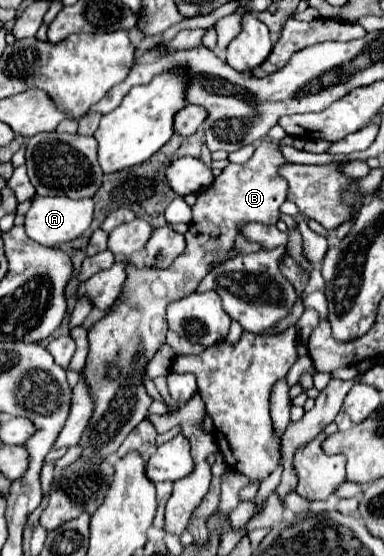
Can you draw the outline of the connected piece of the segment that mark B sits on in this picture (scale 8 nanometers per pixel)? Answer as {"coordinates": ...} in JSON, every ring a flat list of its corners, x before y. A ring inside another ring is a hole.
{"coordinates":[[262,141,252,159,248,163,236,165,230,163,212,185,198,193,196,205,192,207,192,221,184,235,186,249,184,253,168,267,168,269,138,269,134,265,128,267,128,281,124,285,124,295,120,301,88,331,90,353,86,361,86,379,90,385,90,393,96,401,94,415,80,439,84,447,82,457,106,457,116,453,126,435,148,415,148,407,152,403,146,393,142,379,144,367,148,359,154,355,160,343,166,339,166,305,176,301,178,297,190,295,202,277,208,273,210,265,222,257,234,243,236,235,240,235,240,227,244,223,264,223,274,225,280,215,280,205,286,201,286,181,278,175,280,163,284,163,284,155,280,153,276,143],[116,363,120,369,118,379,108,379,106,365]]}

